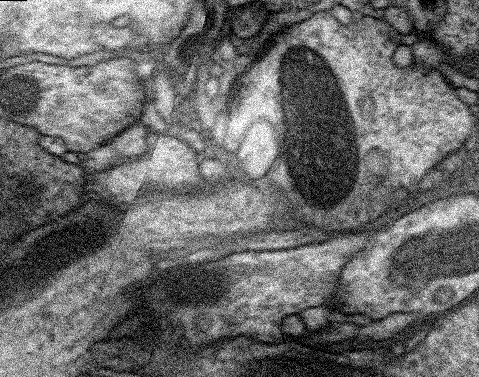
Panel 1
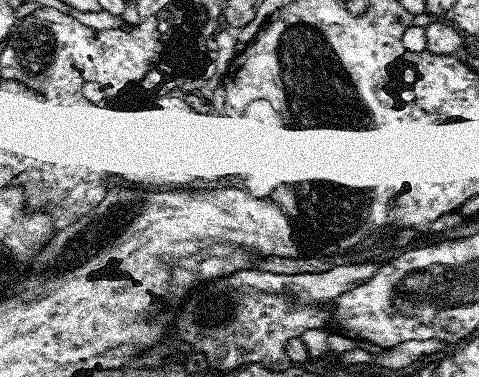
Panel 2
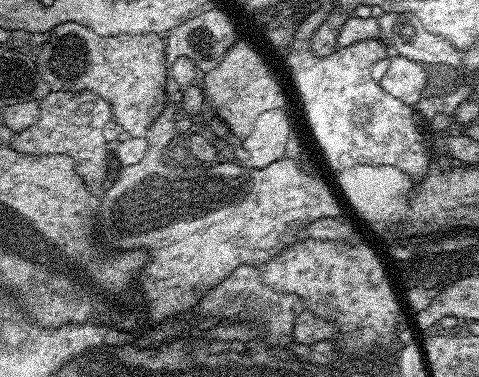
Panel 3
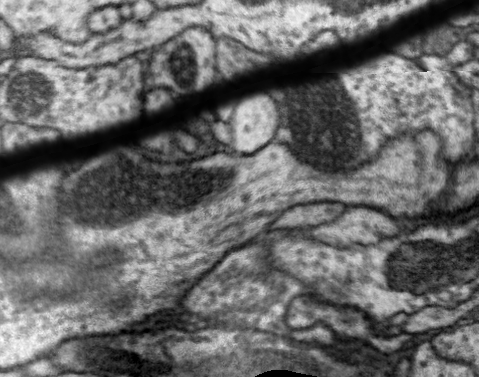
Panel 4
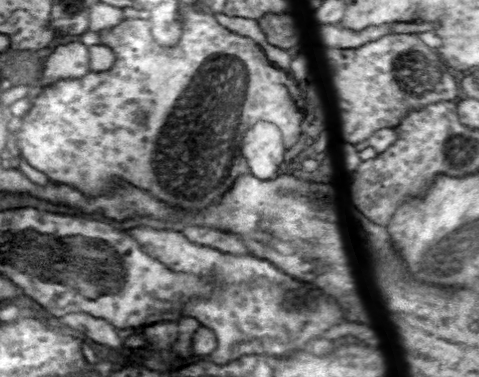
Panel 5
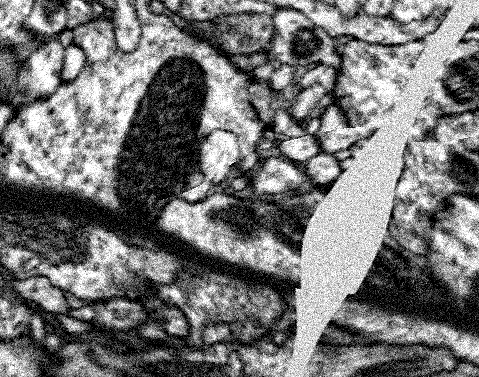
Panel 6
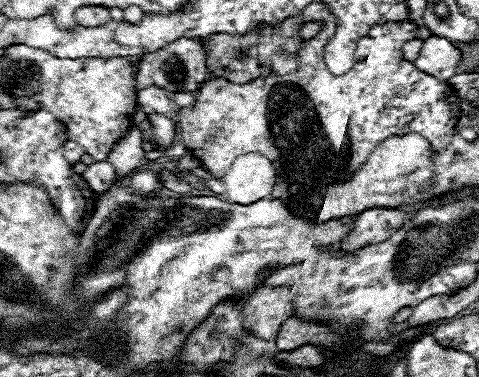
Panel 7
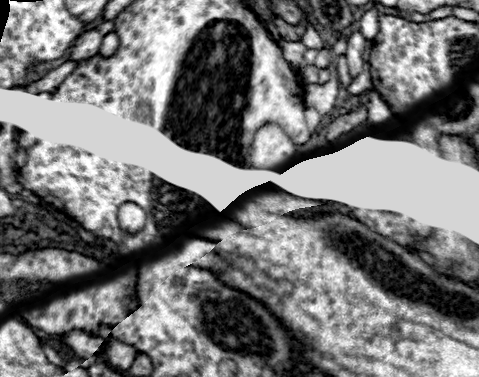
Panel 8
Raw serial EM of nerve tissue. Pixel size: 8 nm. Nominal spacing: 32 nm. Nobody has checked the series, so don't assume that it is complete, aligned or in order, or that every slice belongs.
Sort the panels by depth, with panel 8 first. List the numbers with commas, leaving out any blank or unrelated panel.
8, 1, 2, 5, 6, 4, 7, 3

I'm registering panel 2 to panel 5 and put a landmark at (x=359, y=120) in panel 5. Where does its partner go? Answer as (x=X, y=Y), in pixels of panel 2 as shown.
(x=114, y=75)

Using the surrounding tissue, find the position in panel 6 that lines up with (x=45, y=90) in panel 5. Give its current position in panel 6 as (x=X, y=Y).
(x=14, y=113)

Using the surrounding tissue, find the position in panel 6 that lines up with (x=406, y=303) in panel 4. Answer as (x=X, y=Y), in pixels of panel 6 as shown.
(x=66, y=277)

